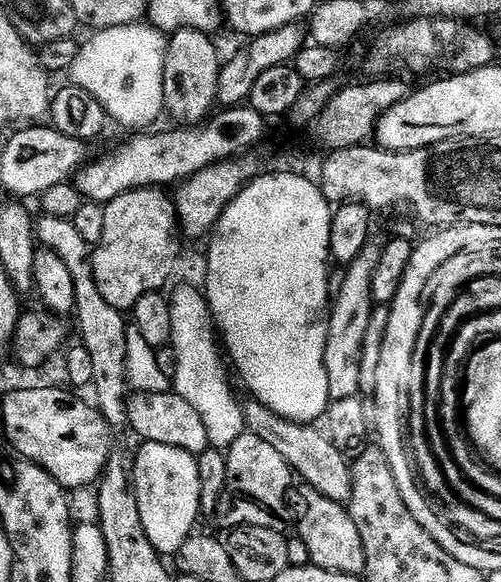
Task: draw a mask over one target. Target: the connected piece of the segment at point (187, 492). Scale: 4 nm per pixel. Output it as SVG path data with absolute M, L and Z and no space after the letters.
M185 450L178 458L186 458L186 462L170 462L170 474L166 474L166 466L162 466L162 478L150 478L150 486L146 486L146 526L144 532L159 555L175 555L183 543L195 533L194 514L202 514L201 496L203 482L200 476L200 462L195 455Z

